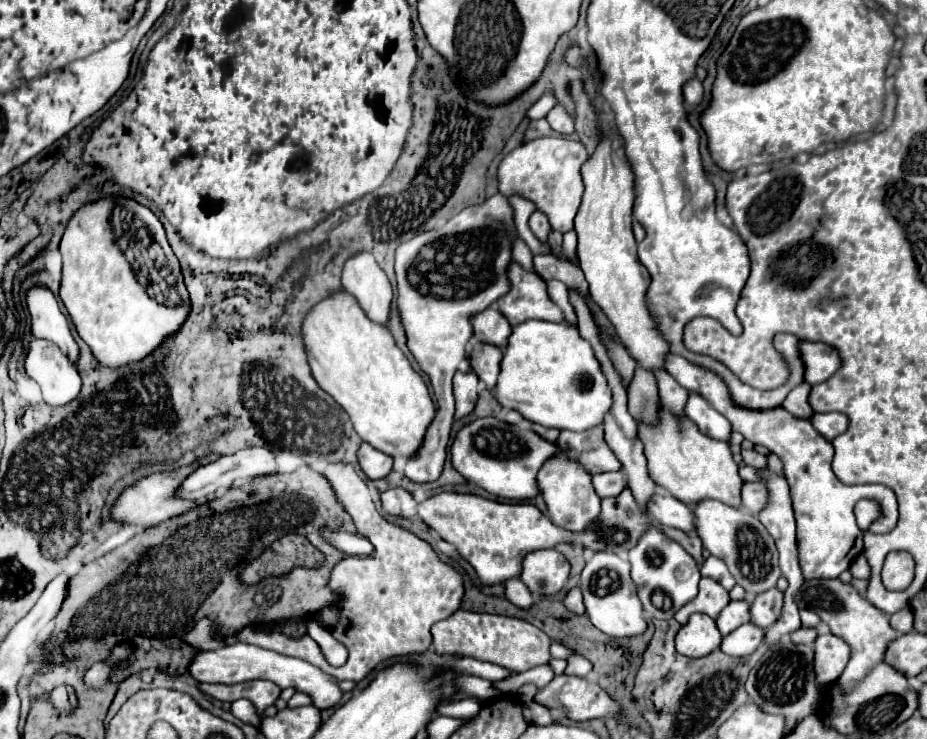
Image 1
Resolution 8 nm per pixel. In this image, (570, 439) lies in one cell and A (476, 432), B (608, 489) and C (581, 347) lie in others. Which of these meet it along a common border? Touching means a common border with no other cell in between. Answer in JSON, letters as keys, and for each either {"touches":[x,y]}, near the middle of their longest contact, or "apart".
{"A":{"touches":[559,447]},"B":{"touches":[606,472]},"C":{"touches":[582,430]}}

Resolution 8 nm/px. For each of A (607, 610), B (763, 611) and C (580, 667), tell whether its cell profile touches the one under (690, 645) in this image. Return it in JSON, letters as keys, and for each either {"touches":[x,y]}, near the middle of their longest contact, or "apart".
{"A":"apart","B":"apart","C":"apart"}

